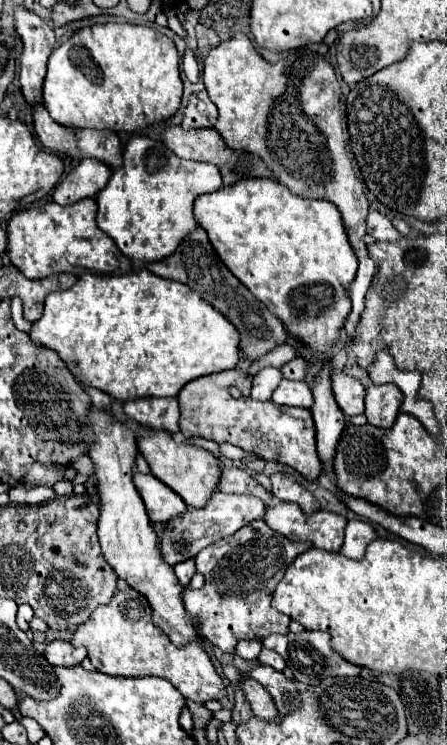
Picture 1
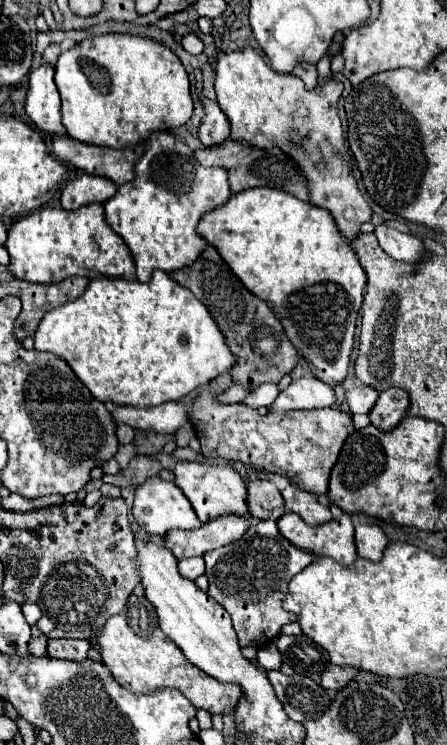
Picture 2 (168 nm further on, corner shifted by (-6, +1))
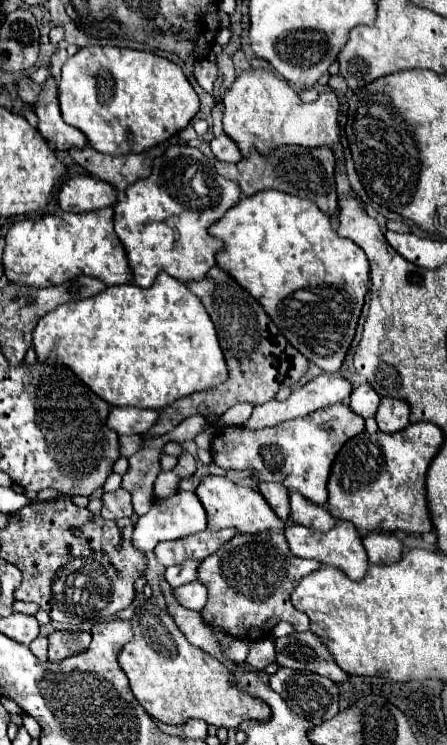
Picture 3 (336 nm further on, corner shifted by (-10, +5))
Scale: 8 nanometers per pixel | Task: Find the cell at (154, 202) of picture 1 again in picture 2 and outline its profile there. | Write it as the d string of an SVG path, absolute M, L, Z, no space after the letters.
M154 132L146 152L136 164L136 178L118 188L106 208L108 226L130 248L140 282L148 282L154 270L174 272L194 264L204 248L204 238L196 234L198 220L214 208L226 204L232 192L224 168L204 168L196 164L194 152L168 132Z

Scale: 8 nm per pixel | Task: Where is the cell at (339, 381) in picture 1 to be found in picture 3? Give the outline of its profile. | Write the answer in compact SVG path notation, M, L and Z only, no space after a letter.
M360 384L358 388L354 388L352 396L350 396L350 408L360 414L362 418L370 418L376 414L378 404L380 404L380 396L374 392L374 388L370 384Z

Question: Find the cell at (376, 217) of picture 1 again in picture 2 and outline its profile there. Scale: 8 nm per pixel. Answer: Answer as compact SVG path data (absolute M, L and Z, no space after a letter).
M386 224L376 226L374 234L376 234L382 250L388 256L392 256L394 260L414 264L414 262L420 262L424 258L426 246L424 246L424 242L420 238L416 238L412 234L402 234L402 232L394 230L394 228L388 228Z

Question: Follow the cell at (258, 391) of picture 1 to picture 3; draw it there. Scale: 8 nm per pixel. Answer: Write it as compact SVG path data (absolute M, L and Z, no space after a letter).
M240 402L240 404L236 404L236 406L232 406L232 408L228 408L226 410L226 414L222 414L220 416L220 422L218 422L218 426L220 428L224 428L224 426L230 426L230 424L236 424L236 426L240 426L240 424L244 424L246 420L248 420L248 416L252 414L252 404L248 404L248 402Z

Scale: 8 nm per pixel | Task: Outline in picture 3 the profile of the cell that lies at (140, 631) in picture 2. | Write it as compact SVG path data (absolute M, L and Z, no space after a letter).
M136 586L136 594L142 604L130 618L134 636L120 650L118 664L126 672L134 696L152 718L174 726L190 718L202 718L216 728L238 728L244 720L270 718L268 704L238 690L230 682L226 666L208 652L192 646L176 626L172 614L152 604L142 594L142 586Z

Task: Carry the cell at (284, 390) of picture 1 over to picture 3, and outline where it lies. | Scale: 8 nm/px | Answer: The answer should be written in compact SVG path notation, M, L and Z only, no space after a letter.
M320 374L316 376L314 380L310 380L308 384L300 386L298 390L294 390L290 394L290 398L286 400L270 400L266 404L260 404L254 408L250 420L246 422L248 428L264 428L264 426L272 426L272 424L280 424L280 422L286 422L286 420L292 420L292 418L298 418L298 416L306 416L318 408L324 408L324 406L330 406L330 404L336 404L336 402L344 402L352 392L352 386L348 380L340 378L338 374Z

